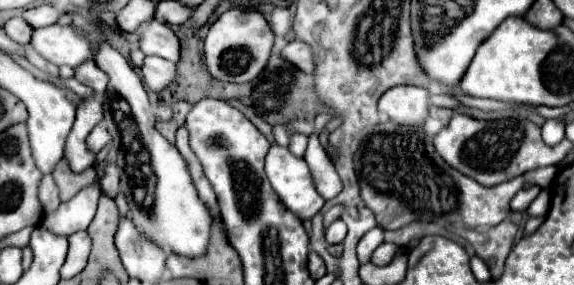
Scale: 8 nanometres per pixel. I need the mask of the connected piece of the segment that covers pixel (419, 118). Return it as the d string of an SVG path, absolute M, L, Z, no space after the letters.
M417 86L389 88L379 100L379 110L399 126L423 126L427 118L427 106L429 94L425 88Z

